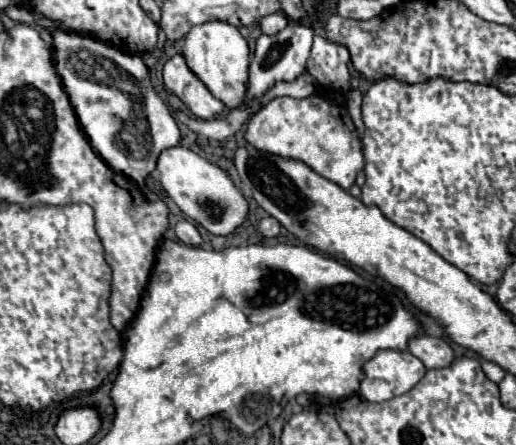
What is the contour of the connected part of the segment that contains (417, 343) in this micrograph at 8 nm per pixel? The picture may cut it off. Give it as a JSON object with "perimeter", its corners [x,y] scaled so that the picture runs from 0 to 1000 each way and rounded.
{"perimeter":[[[800,755],[789,787],[804,796],[828,827],[859,827],[878,809],[878,787],[870,769],[843,755]]]}

